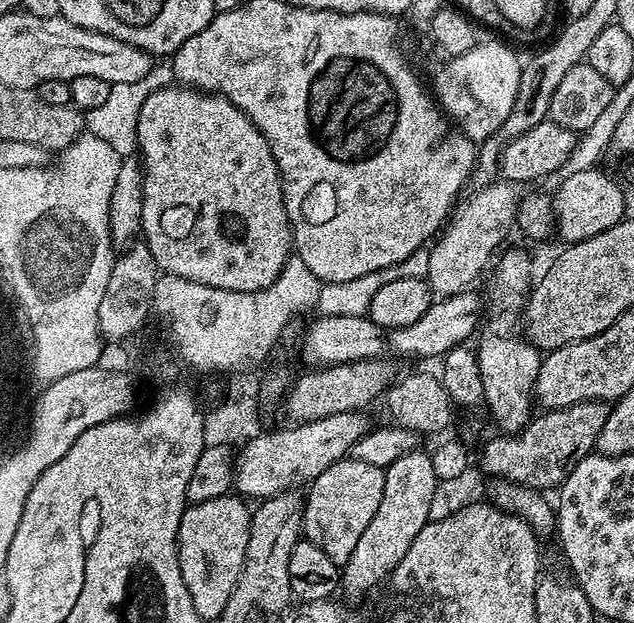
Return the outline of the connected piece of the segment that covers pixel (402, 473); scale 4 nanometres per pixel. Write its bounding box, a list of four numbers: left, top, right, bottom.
[340,449,440,599]

